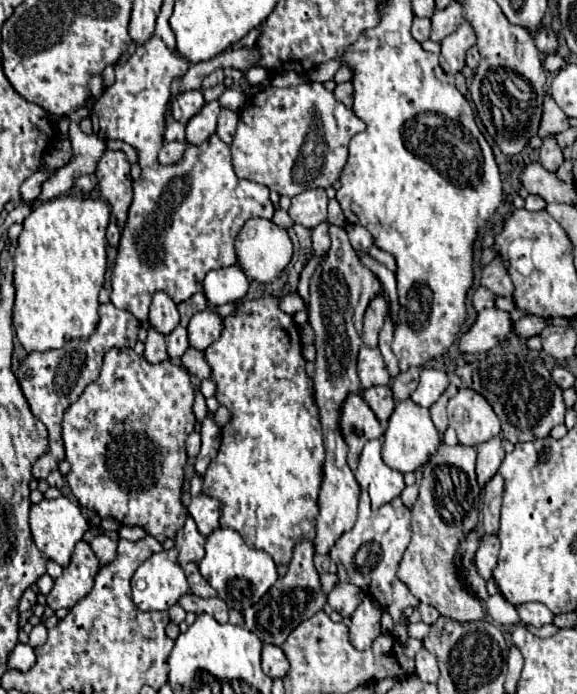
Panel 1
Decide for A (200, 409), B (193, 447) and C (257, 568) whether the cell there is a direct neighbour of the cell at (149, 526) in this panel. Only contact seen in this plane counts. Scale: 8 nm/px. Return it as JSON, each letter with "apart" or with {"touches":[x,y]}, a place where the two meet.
{"A":{"touches":[192,406]},"B":{"touches":[184,444]},"C":"apart"}

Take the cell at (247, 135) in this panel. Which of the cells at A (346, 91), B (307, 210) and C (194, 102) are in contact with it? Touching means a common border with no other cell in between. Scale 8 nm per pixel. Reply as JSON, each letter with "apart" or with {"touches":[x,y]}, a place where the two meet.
{"A":{"touches":[340,101]},"B":{"touches":[307,189]},"C":"apart"}

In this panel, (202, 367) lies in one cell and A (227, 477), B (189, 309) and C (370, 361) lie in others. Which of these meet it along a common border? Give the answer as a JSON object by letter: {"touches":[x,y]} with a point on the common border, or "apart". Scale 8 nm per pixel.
{"A":{"touches":[207,364]},"B":"apart","C":"apart"}

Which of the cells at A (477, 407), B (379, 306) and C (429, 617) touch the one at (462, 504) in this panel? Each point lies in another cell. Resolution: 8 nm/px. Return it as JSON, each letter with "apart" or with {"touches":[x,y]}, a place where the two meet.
{"A":{"touches":[466,445]},"B":"apart","C":{"touches":[432,606]}}

